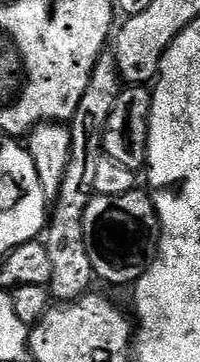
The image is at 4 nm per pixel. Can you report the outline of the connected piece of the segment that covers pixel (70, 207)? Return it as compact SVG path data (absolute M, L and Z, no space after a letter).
M106 50L95 62L95 70L91 70L91 82L87 82L87 90L83 90L83 98L79 98L79 106L68 125L71 134L71 158L63 174L63 182L52 201L51 211L47 216L47 227L43 233L43 242L47 246L49 259L47 287L50 297L57 302L78 300L92 289L89 288L92 284L95 284L91 258L83 242L83 210L95 195L93 190L95 158L103 154L101 135L105 129L105 119L111 114L111 106L115 106L115 98L119 98L122 87L123 81L117 69L117 57L112 51Z

